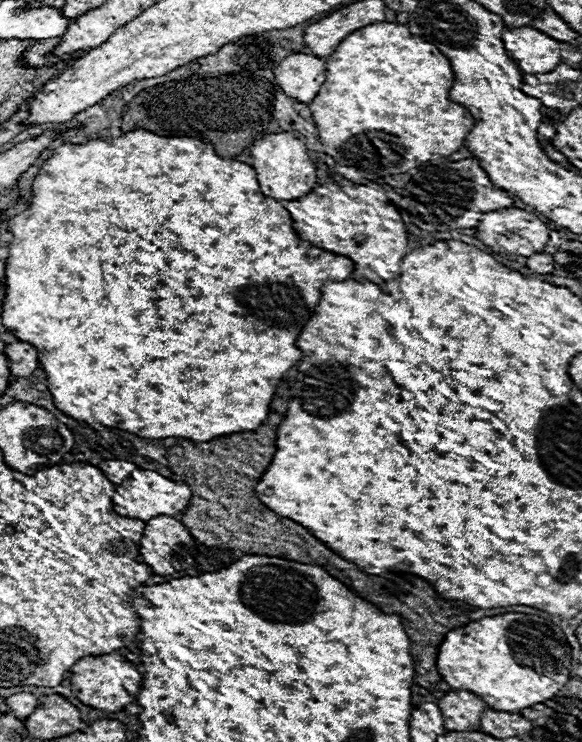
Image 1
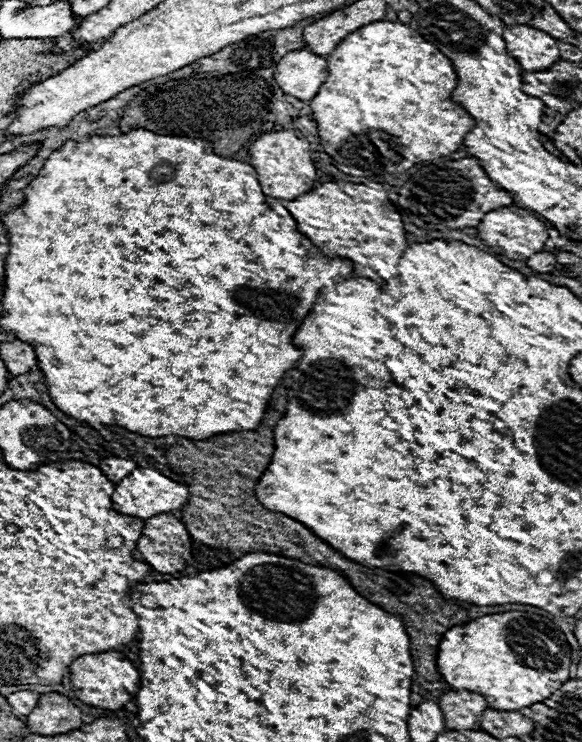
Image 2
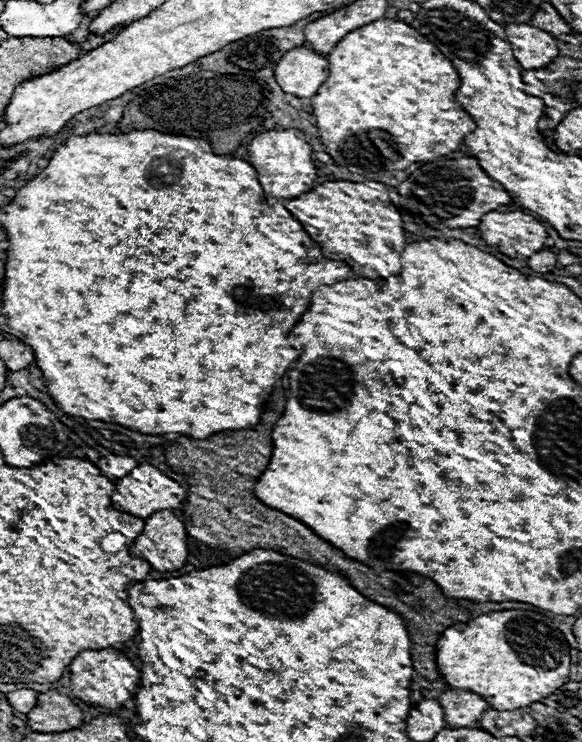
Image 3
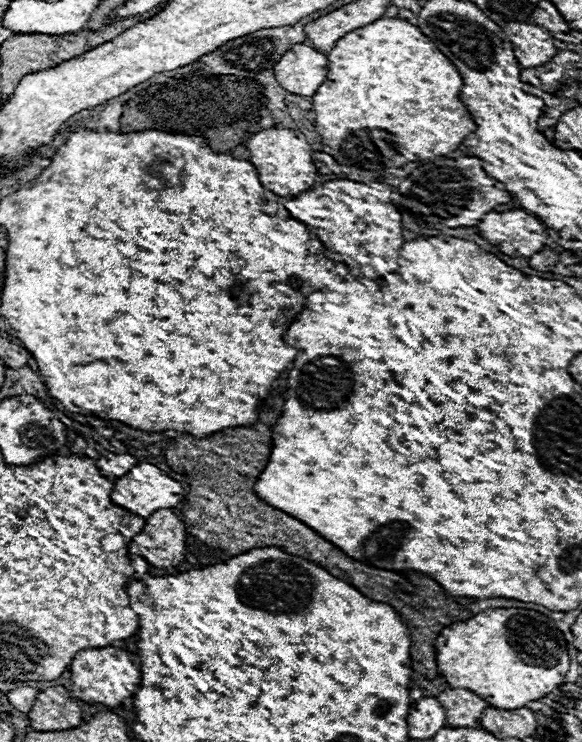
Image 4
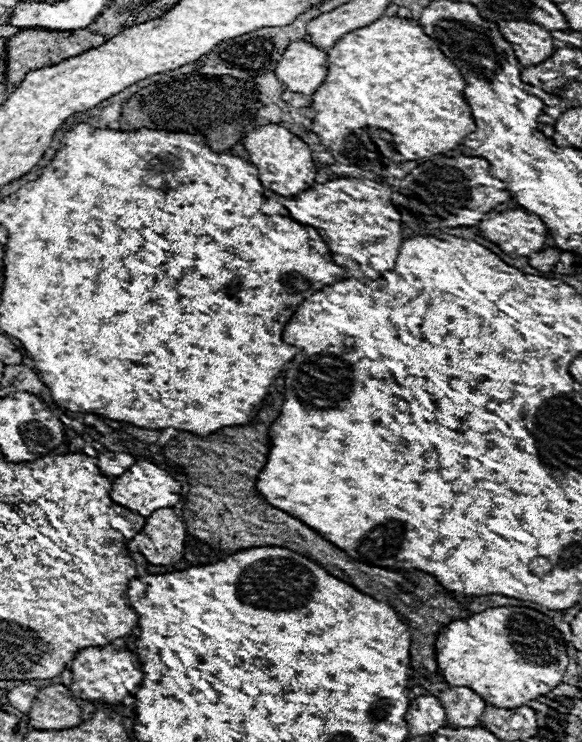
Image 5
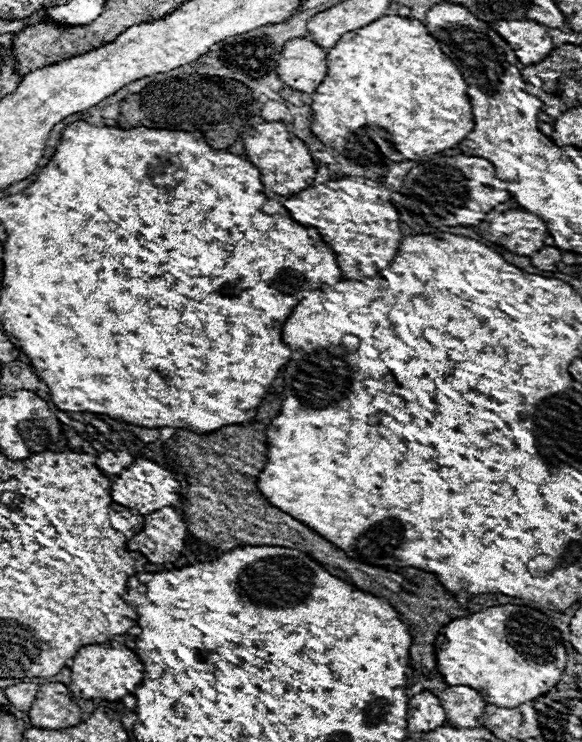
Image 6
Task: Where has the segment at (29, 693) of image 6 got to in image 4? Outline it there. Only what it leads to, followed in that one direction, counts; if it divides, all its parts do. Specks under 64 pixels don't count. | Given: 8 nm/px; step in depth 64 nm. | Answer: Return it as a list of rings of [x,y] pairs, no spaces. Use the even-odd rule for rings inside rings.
[[[24,686],[24,688],[18,688],[18,690],[6,692],[6,696],[8,696],[10,704],[12,704],[16,710],[28,714],[28,712],[32,710],[32,706],[34,706],[34,700],[36,700],[36,696],[38,696],[38,690],[30,688],[30,686]]]

